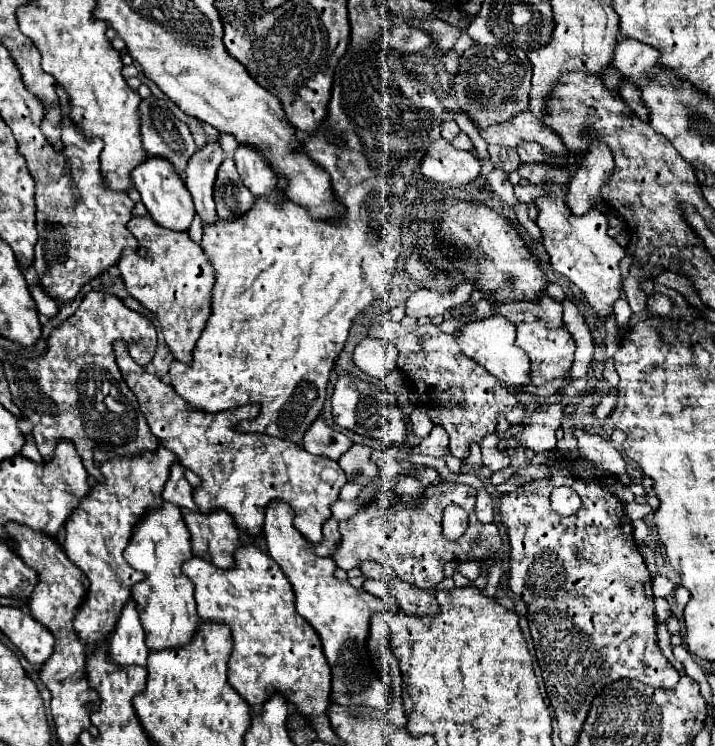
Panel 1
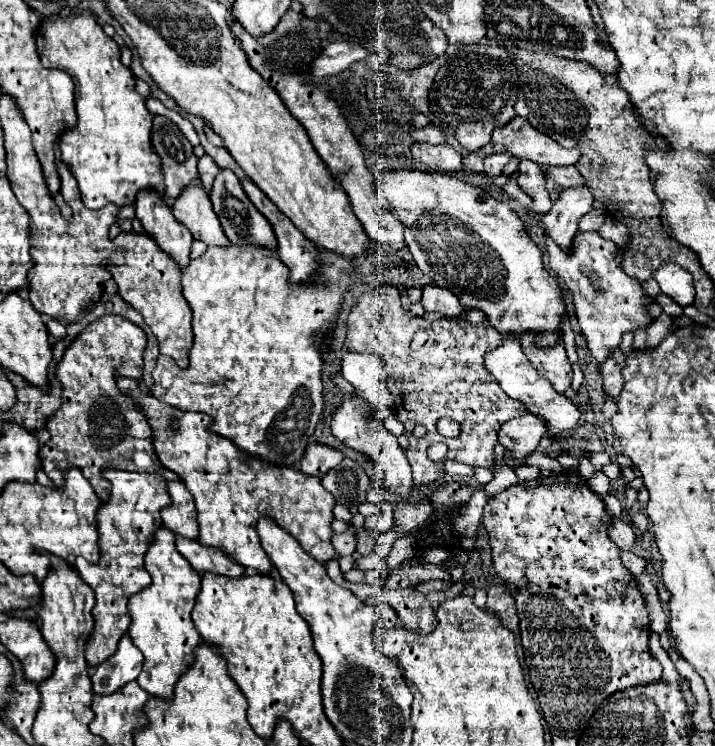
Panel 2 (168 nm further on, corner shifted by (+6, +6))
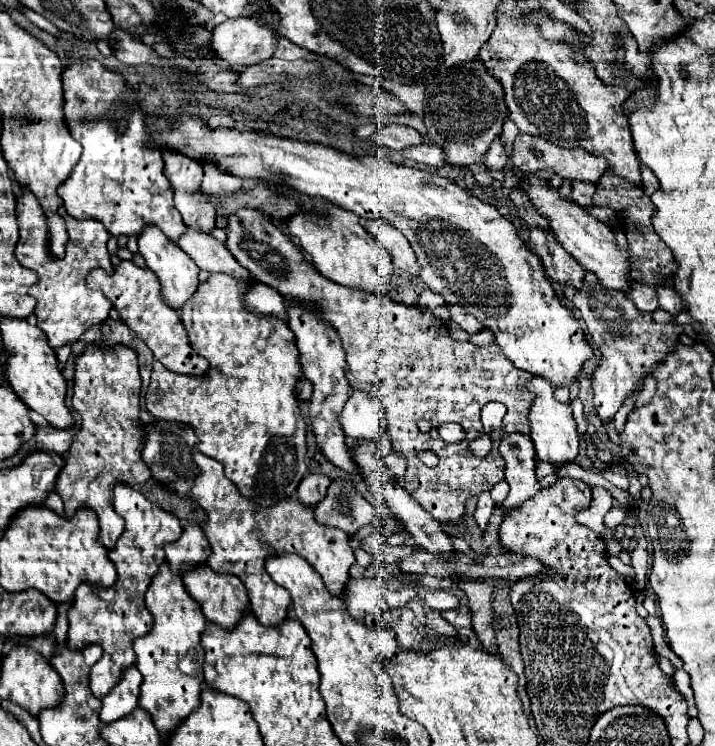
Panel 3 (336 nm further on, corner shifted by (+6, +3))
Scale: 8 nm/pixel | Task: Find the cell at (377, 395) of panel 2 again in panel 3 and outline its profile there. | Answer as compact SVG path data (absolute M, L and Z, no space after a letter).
M360 387L352 389L340 415L342 429L350 439L380 439L386 433L386 415L378 399Z

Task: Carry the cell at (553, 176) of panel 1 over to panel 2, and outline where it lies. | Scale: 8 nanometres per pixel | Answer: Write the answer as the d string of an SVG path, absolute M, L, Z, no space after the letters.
M576 166L566 168L566 170L564 168L548 168L548 178L564 188L580 188L584 184L584 178L576 170Z

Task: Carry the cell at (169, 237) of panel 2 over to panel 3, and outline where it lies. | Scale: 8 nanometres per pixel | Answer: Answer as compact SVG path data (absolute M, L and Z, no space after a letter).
M144 227L144 231L140 233L140 239L138 239L138 247L140 247L142 257L146 259L148 269L156 271L156 275L160 277L162 297L166 299L166 303L174 309L180 309L198 285L198 271L200 269L196 267L192 257L188 253L180 251L178 243L172 243L172 239L168 239L168 235L164 235L158 227Z

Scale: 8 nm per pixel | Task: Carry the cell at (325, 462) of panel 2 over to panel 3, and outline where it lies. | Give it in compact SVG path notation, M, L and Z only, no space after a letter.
M310 473L306 475L302 481L300 481L300 487L298 487L298 499L304 503L304 505L310 505L314 507L324 495L326 495L326 489L330 485L330 477L326 475L320 475L320 473Z

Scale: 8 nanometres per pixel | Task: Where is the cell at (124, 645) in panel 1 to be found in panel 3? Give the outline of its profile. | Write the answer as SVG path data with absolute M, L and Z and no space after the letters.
M134 665L126 667L120 675L120 683L102 699L100 721L110 723L128 715L138 705L140 683L142 683L140 671Z

